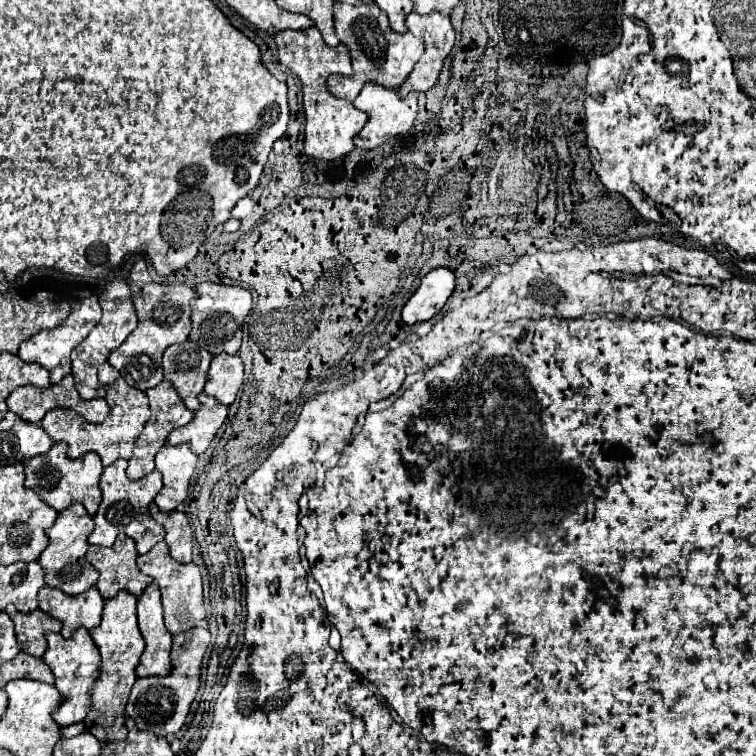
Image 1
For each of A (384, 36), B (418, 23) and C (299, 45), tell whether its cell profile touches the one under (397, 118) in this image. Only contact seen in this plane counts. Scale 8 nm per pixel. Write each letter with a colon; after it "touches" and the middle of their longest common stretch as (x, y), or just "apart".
A: touches (376, 84)
B: touches (407, 94)
C: touches (364, 123)

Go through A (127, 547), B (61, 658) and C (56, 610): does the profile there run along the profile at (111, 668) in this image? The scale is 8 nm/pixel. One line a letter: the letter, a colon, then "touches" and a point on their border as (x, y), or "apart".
A: touches (121, 590)
B: touches (97, 676)
C: touches (100, 616)

